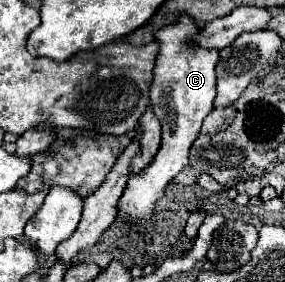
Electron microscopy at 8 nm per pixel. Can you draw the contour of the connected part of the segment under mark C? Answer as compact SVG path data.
M178 18L174 26L164 26L154 34L158 42L158 58L154 66L154 82L150 84L150 106L162 124L162 144L154 162L138 172L130 174L128 186L120 198L118 210L134 218L150 218L158 198L166 184L188 164L188 150L196 140L202 120L214 110L216 96L216 64L220 50L202 50L202 46L190 46L190 34L198 34L198 24L192 18Z

